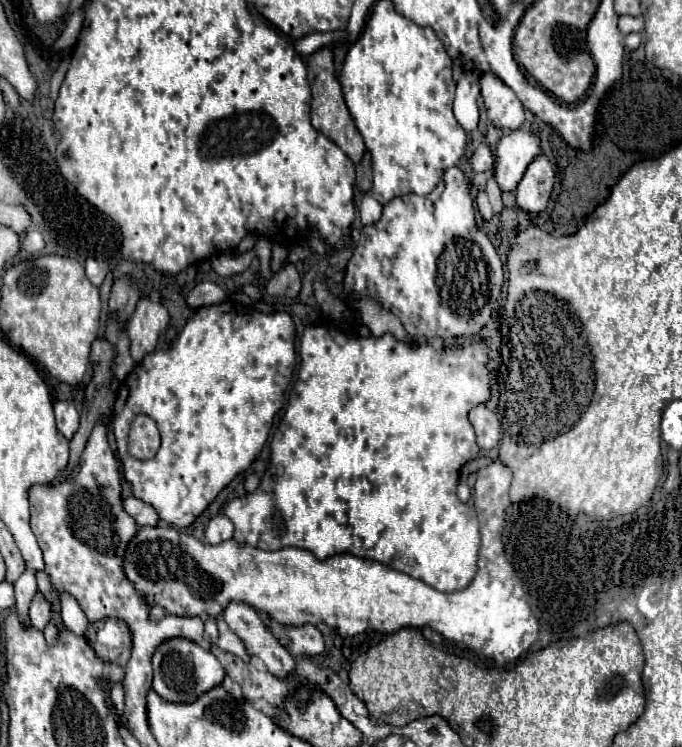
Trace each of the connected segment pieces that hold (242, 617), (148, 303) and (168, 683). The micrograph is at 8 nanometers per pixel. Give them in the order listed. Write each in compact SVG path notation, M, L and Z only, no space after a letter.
M230 601L222 613L222 619L246 643L248 653L262 659L274 677L282 679L296 673L296 659L290 657L280 641L272 637L254 607L242 601Z
M142 295L136 303L136 311L128 319L126 333L130 339L130 351L138 363L146 353L154 351L160 333L166 329L170 315L166 307L152 301L148 295Z
M168 639L168 641L164 641L158 647L156 655L152 657L152 667L154 667L154 691L170 703L194 703L206 691L222 685L222 679L224 679L224 669L220 665L220 661L210 651L202 649L200 645L188 643L188 639Z

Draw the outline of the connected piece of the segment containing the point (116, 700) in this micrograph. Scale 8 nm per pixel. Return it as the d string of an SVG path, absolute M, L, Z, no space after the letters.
M116 684L112 687L110 696L116 715L121 717L124 709L124 689L122 684Z

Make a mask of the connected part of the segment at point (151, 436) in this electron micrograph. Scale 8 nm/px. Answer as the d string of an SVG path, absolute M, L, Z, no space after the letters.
M138 415L130 425L128 453L136 459L152 459L160 447L160 433L148 415Z

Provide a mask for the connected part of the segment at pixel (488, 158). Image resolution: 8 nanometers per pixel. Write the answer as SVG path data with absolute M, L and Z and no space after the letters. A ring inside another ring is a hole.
M482 143L482 145L474 151L470 163L472 163L472 169L474 169L476 173L480 173L480 171L490 171L490 169L494 167L492 149L490 149L486 143Z

